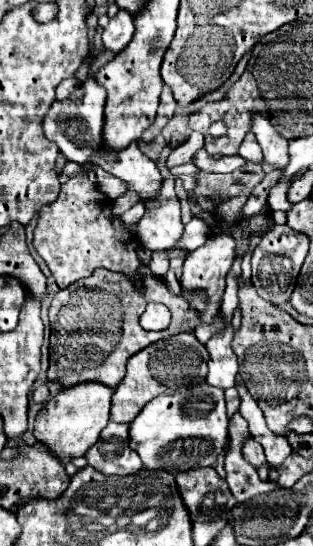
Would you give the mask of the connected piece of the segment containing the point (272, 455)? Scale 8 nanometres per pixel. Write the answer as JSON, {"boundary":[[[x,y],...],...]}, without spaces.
{"boundary":[[[237,380],[235,388],[239,390],[239,398],[241,398],[239,412],[241,412],[241,416],[245,416],[245,420],[249,422],[249,430],[251,430],[253,438],[265,448],[267,462],[269,462],[273,468],[281,466],[283,460],[293,454],[293,450],[289,448],[289,444],[287,444],[287,440],[285,440],[283,436],[277,436],[275,432],[271,432],[271,430],[267,428],[265,416],[263,416],[261,408],[257,406],[257,400],[253,400],[253,396],[249,396],[249,392],[247,392],[245,386],[241,384],[241,380]]]}

